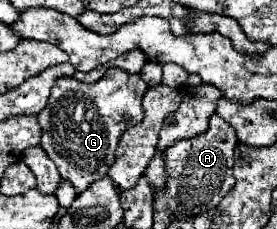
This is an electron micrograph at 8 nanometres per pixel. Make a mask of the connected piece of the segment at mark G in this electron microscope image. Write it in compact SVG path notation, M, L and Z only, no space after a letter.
M109 68L105 76L93 84L81 84L75 78L57 80L45 110L37 116L43 130L39 146L55 162L61 178L71 182L75 194L81 194L89 184L107 176L125 128L143 120L141 100L145 92L147 84L141 76L121 68Z

